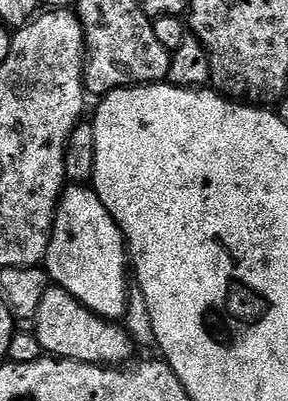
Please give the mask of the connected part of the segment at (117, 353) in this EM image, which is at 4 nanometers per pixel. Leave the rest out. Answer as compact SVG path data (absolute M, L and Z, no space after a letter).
M48 288L45 292L45 300L41 300L41 308L33 322L33 332L41 340L44 351L51 356L78 358L80 362L100 364L115 360L111 358L132 357L133 339L118 321L93 313L62 288Z

